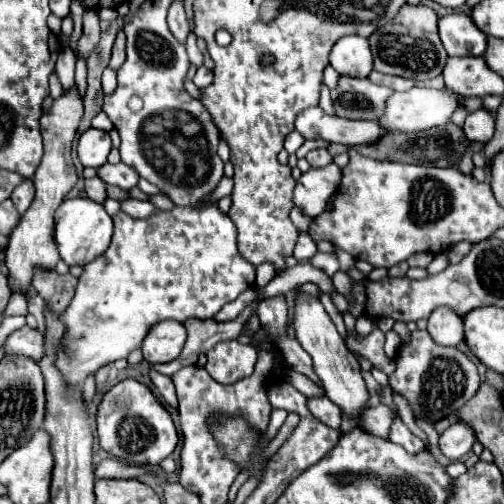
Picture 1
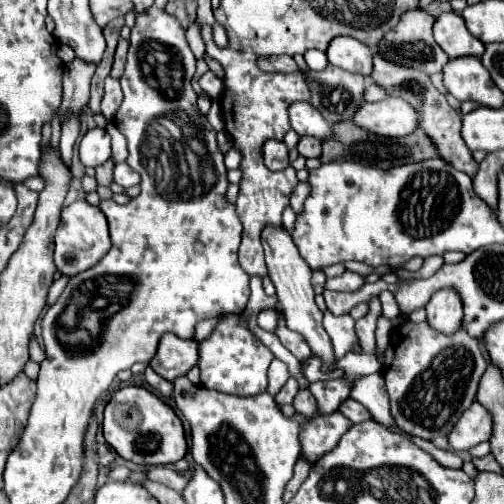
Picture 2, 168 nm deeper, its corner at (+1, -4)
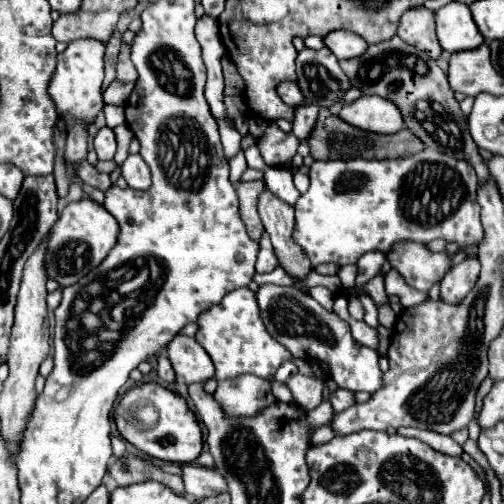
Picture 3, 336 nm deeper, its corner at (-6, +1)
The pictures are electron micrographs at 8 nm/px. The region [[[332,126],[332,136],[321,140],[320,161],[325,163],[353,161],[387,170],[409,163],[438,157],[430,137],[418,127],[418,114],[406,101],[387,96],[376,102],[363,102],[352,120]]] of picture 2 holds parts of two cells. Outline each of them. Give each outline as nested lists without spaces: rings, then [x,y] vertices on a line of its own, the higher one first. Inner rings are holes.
[[[387,96],[376,102],[363,102],[352,117],[354,125],[384,137],[399,138],[418,127],[418,114],[406,101]]]
[[[352,120],[340,121],[339,124],[332,126],[332,136],[321,140],[322,154],[320,161],[325,163],[353,161],[366,165],[368,167],[376,167],[377,169],[387,170],[391,167],[399,167],[409,163],[418,163],[438,157],[436,146],[430,141],[430,137],[425,135],[421,129],[416,129],[405,137],[392,138],[376,135],[365,129],[354,125]]]

